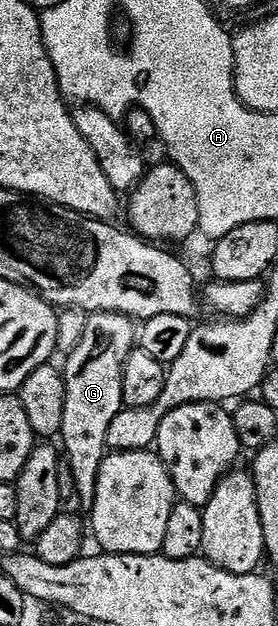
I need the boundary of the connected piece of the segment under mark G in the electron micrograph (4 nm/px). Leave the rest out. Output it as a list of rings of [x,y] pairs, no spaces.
[[[96,312],[88,315],[85,334],[75,349],[66,353],[67,365],[62,365],[65,382],[65,418],[61,433],[61,452],[73,472],[76,487],[74,499],[83,510],[95,504],[97,478],[101,462],[108,455],[107,435],[113,418],[125,408],[123,403],[123,371],[129,354],[137,347],[137,324],[130,316],[116,312]]]

